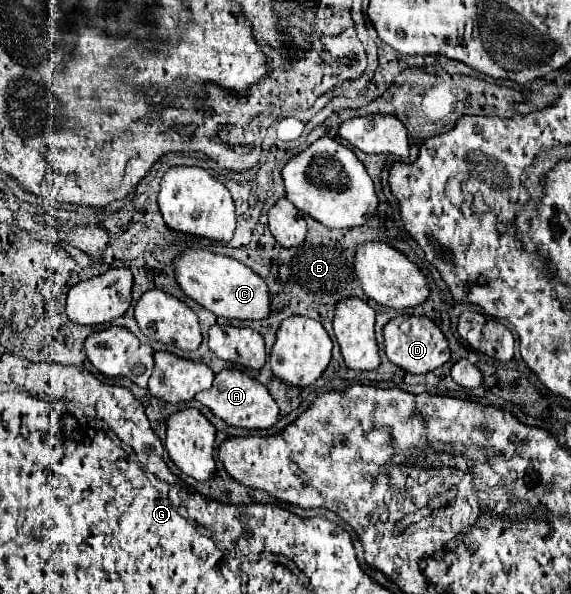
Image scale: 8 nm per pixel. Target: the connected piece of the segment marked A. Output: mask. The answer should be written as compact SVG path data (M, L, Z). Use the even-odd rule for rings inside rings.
M221 370L215 380L213 386L209 390L203 390L195 396L203 406L207 406L217 418L225 420L229 426L237 426L237 428L247 428L247 430L267 430L271 426L277 424L279 420L279 406L275 404L275 400L271 398L269 390L253 380L251 376L247 376L241 370Z

